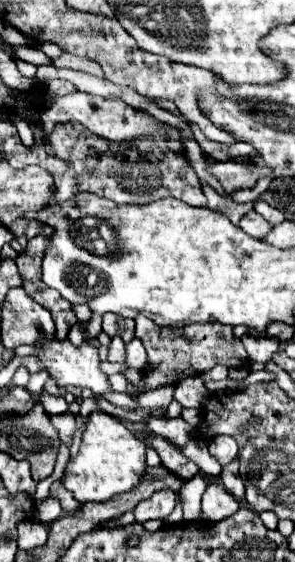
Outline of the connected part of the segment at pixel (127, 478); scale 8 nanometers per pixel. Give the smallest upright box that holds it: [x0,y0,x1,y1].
[64,411,146,503]

